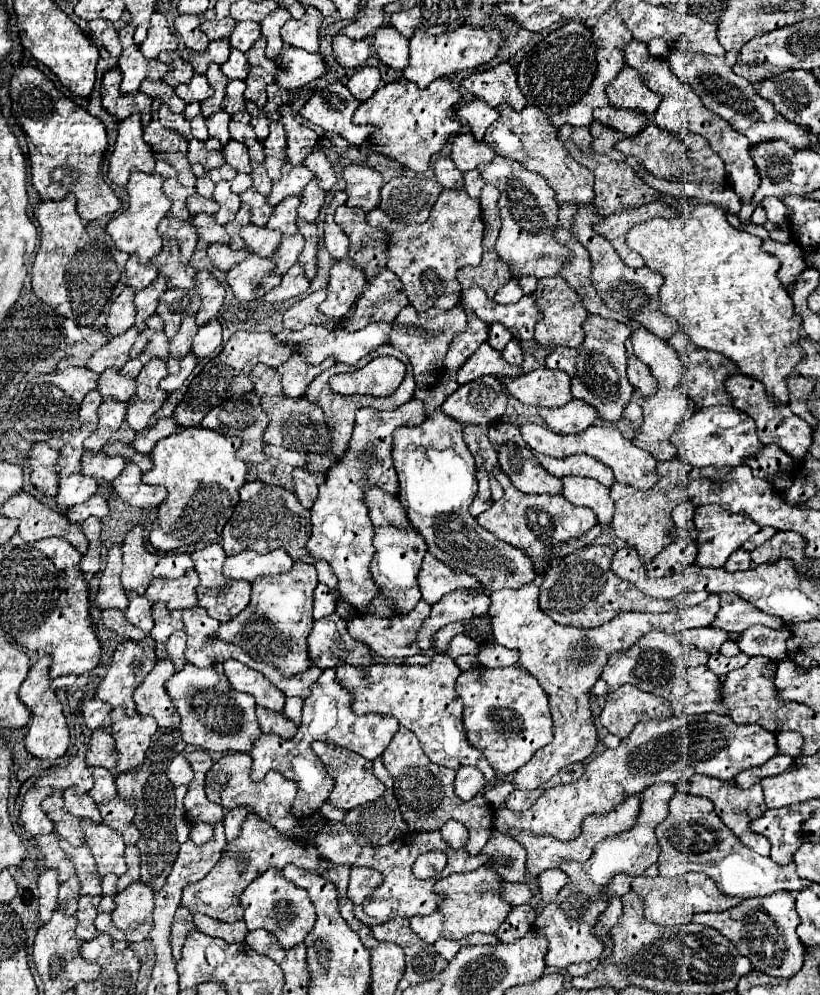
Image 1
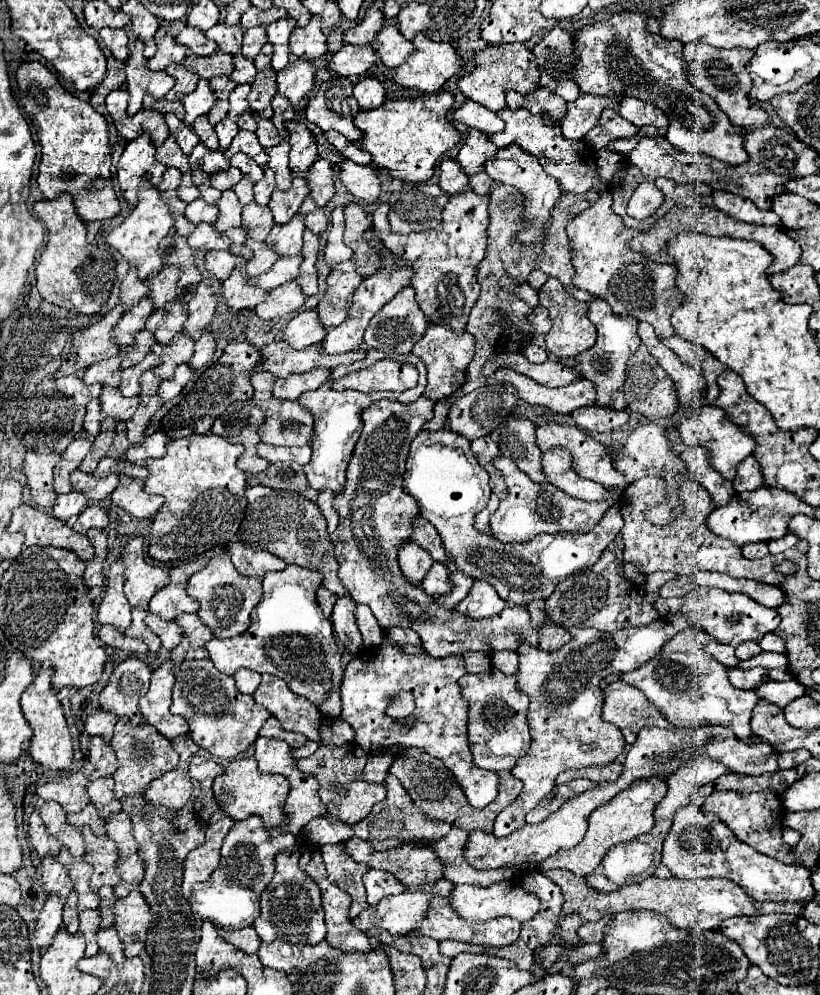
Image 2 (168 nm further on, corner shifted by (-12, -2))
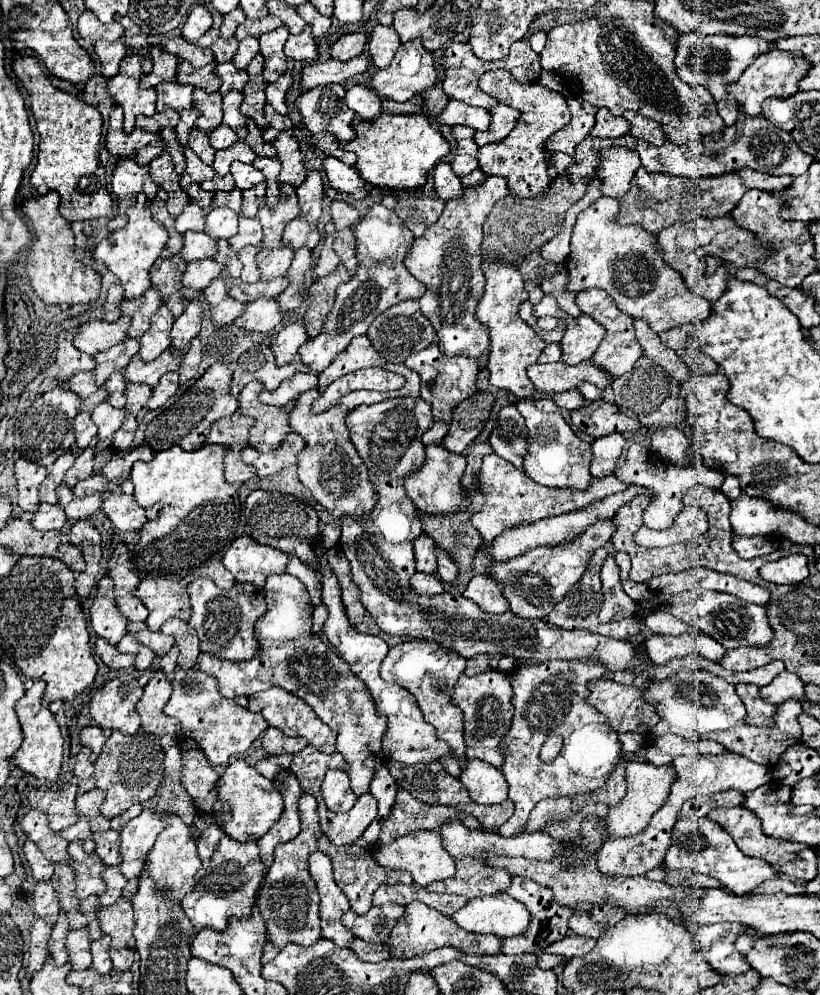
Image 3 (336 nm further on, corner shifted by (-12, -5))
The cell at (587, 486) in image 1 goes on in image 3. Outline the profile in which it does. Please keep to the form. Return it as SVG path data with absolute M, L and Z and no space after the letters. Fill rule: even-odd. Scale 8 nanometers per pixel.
M520 400L516 404L518 412L526 420L530 448L524 460L524 472L538 484L552 486L552 488L572 488L572 490L586 490L590 486L590 444L580 440L574 430L564 422L558 412L542 412L534 406L532 400ZM538 450L540 456L538 456Z

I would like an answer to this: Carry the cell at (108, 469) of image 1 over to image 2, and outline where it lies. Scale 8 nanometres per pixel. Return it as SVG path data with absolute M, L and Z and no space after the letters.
M74 471L70 475L72 489L84 493L90 503L106 499L116 487L118 487L118 475L108 475L108 477L94 477L82 471Z

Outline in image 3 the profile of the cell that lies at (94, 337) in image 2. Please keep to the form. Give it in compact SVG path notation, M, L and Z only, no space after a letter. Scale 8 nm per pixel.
M64 330L58 336L58 350L56 350L56 364L60 366L58 380L70 380L78 372L96 368L94 356L76 350L74 336L76 336L74 330Z

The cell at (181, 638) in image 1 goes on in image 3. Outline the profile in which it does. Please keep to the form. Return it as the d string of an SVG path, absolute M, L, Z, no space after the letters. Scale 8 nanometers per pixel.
M174 646L174 648L172 648L168 654L166 654L166 656L162 656L162 658L160 658L160 668L162 668L166 674L172 674L172 672L174 672L178 654L180 654L180 650Z

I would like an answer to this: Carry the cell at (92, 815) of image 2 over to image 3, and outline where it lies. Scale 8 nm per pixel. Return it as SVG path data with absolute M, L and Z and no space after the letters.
M80 816L80 818L76 820L76 824L72 824L72 826L66 828L66 830L62 830L60 834L62 834L68 842L72 842L72 840L82 840L86 852L92 852L92 850L94 850L94 840L92 840L92 830L90 830L90 818L86 818L86 816Z

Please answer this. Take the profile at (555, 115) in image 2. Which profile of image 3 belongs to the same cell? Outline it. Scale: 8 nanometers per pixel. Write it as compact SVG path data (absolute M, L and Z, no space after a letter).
M506 70L486 72L480 80L480 88L486 94L494 96L498 102L518 108L522 112L518 124L514 126L510 136L506 136L506 140L502 140L498 144L482 146L478 150L480 170L488 176L494 174L494 176L506 178L508 190L520 198L542 198L552 184L546 158L542 156L542 148L544 148L546 140L560 128L564 128L570 120L570 110L568 110L566 98L560 92L550 90L540 84L528 84L528 86L518 84Z

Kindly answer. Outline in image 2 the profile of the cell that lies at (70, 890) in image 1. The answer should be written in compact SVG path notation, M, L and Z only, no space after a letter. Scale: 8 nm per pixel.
M76 891L70 893L70 897L66 899L66 905L64 905L64 925L68 925L72 919L78 919L78 909L76 909Z

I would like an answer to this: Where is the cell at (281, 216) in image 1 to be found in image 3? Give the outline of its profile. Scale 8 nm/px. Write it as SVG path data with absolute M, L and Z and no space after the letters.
M280 246L280 248L274 248L274 250L262 248L258 252L258 266L260 266L260 272L262 272L262 280L284 276L290 268L292 258L294 258L292 246Z

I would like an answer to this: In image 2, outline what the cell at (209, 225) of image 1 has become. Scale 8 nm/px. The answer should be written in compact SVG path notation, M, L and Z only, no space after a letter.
M198 223L192 235L188 237L188 245L196 251L212 251L212 249L230 249L230 239L216 231L208 223Z

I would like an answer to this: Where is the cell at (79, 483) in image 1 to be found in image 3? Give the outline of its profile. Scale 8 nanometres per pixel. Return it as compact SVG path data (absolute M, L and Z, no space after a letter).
M40 504L32 520L32 526L40 528L42 532L60 530L64 524L66 524L66 514L64 508L60 508L60 504Z

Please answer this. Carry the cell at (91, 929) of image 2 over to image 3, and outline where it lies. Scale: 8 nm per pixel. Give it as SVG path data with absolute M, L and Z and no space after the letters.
M86 926L68 932L66 948L68 948L72 970L86 970L86 968L90 968L92 954L90 954L90 936L88 936L88 928Z

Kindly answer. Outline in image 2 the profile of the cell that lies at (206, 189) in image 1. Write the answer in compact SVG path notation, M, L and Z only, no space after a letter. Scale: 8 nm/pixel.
M200 177L194 179L194 185L198 185L198 189L200 189L200 199L204 199L206 203L216 203L216 201L220 199L220 195L222 195L218 189L214 189L214 187L210 187L208 183L200 181Z

